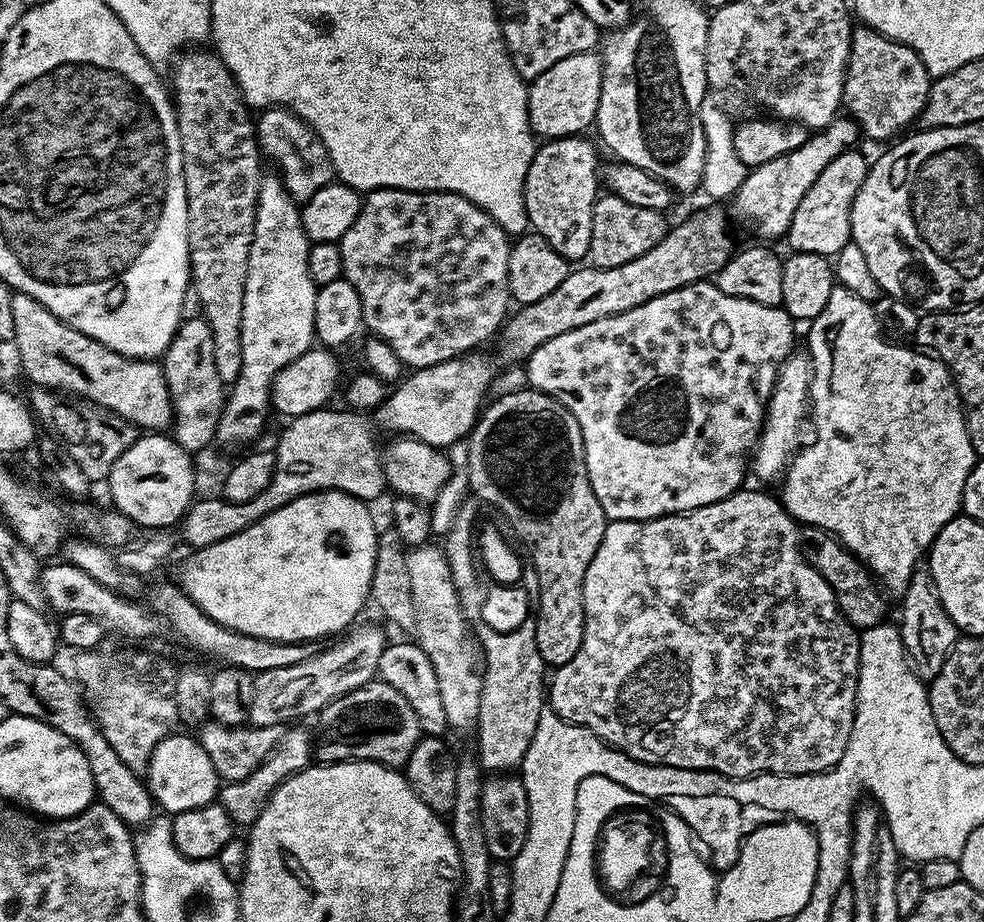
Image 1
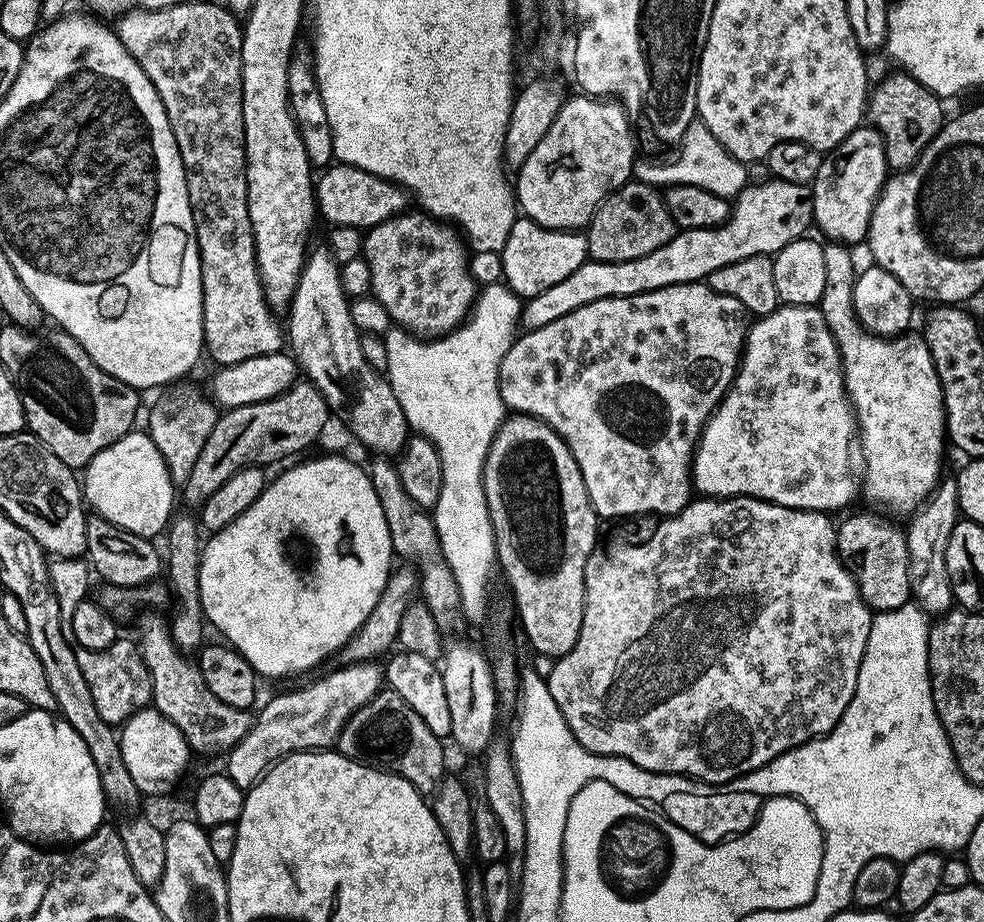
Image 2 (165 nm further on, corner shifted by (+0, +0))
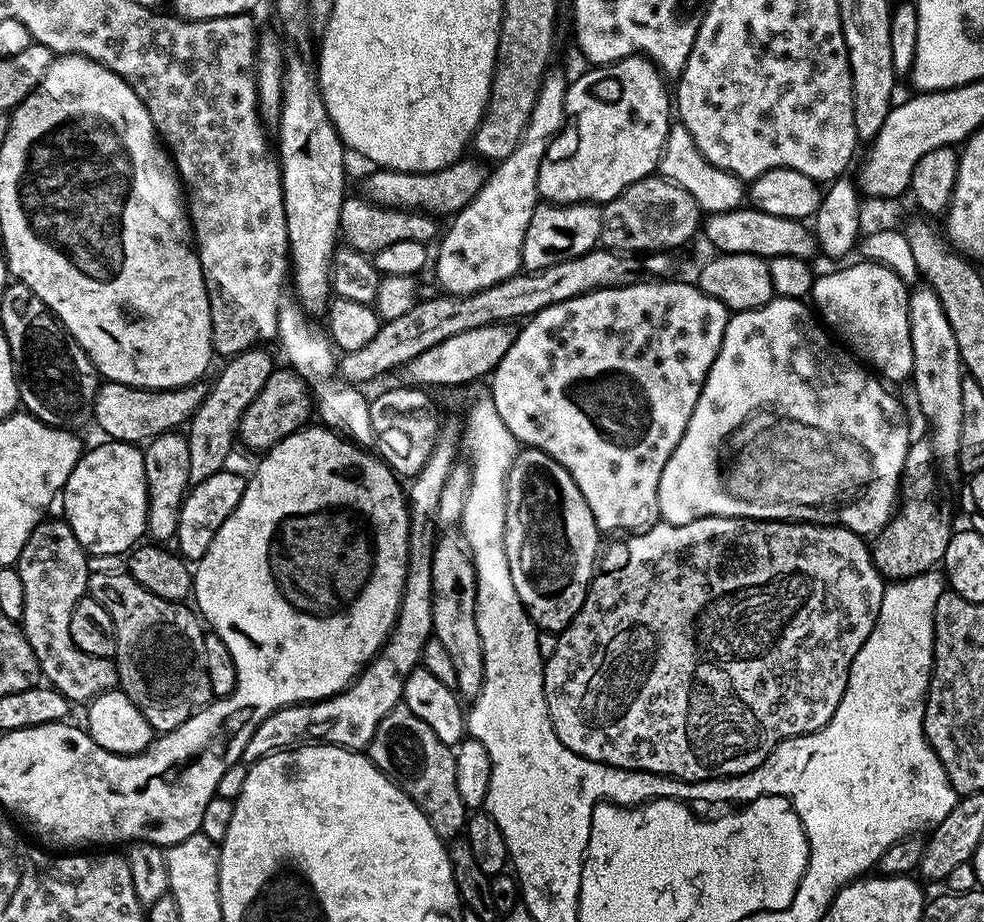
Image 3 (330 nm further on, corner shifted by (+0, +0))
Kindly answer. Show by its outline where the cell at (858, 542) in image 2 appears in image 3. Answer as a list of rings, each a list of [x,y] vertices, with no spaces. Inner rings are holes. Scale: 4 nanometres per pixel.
[[[913,439],[906,450],[906,462],[900,475],[899,499],[902,503],[888,521],[888,525],[881,532],[875,533],[870,544],[876,568],[881,576],[889,581],[905,580],[933,571],[943,561],[954,525],[952,508],[948,505],[947,498],[940,493],[939,483],[941,484],[941,481],[936,471],[931,439]]]

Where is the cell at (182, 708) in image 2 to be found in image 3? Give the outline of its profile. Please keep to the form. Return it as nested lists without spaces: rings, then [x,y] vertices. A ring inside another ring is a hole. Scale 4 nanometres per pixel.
[[[127,571],[96,572],[88,578],[87,595],[93,596],[114,618],[116,631],[116,679],[119,691],[126,693],[130,702],[142,710],[146,722],[150,722],[153,733],[163,734],[182,726],[194,713],[205,708],[213,699],[210,682],[206,674],[206,646],[204,645],[205,625],[201,617],[184,602],[158,598],[129,576]]]

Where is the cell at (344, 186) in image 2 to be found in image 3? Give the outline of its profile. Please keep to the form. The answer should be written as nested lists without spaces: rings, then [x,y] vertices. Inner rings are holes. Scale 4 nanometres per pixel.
[[[461,158],[437,172],[393,172],[372,170],[364,180],[363,195],[381,208],[403,208],[409,212],[431,214],[445,218],[460,212],[482,190],[488,181],[490,168],[483,159]]]

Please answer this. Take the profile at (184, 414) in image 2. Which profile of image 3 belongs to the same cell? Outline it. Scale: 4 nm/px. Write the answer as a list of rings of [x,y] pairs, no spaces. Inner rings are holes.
[[[179,431],[163,432],[142,448],[146,466],[146,486],[148,487],[147,535],[156,542],[168,542],[178,530],[178,514],[182,510],[184,497],[190,487],[190,446],[187,435]]]

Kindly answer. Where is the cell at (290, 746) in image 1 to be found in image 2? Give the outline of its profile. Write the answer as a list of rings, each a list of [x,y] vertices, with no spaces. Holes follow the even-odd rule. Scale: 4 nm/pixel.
[[[379,663],[345,664],[337,669],[305,688],[274,697],[260,713],[255,713],[250,734],[226,754],[226,774],[234,786],[253,788],[276,761],[292,752],[331,749],[351,716],[382,691],[384,669]]]

